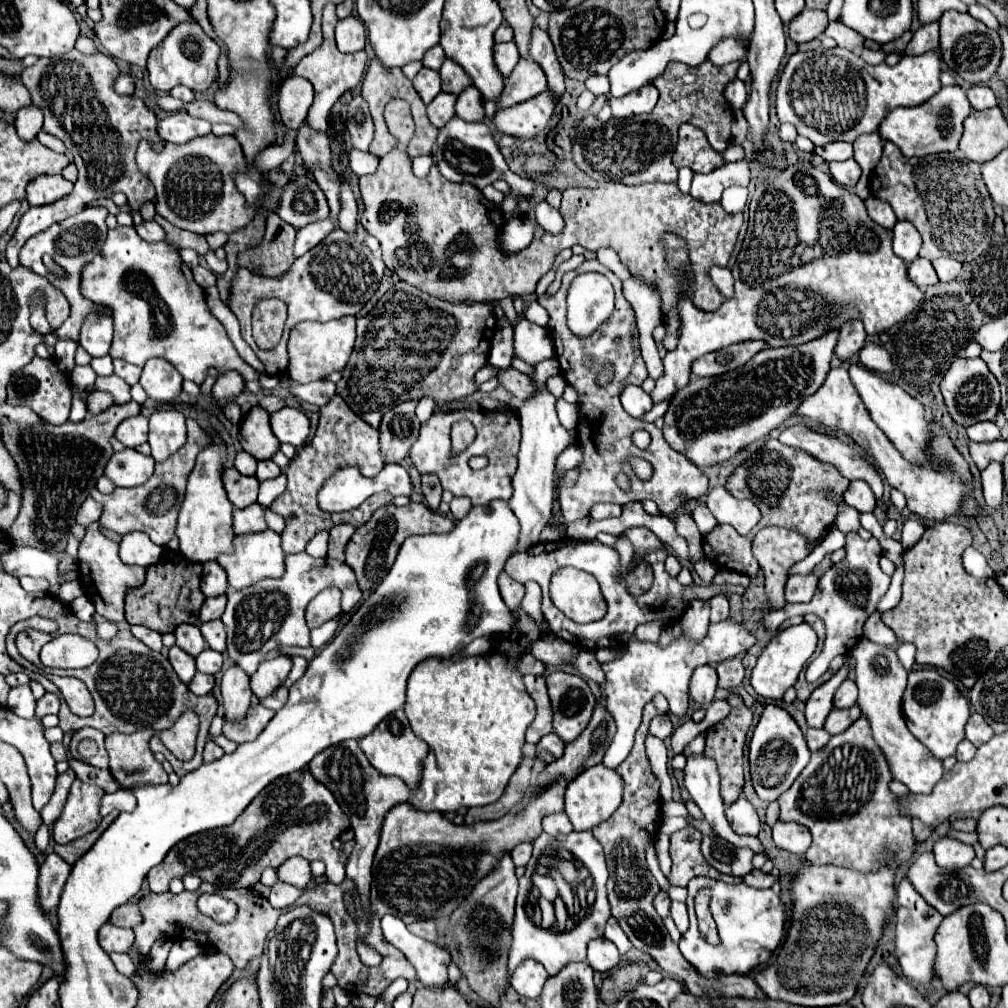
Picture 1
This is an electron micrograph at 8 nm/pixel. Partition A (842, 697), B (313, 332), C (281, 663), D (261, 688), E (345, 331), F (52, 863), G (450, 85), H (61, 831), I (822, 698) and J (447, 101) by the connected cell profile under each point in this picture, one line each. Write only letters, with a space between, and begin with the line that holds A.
A
B E
C D
F
G
H
I
J

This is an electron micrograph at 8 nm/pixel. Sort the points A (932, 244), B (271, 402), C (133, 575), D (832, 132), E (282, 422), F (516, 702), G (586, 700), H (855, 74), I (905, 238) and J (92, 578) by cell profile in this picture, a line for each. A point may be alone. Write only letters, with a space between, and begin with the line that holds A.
A
B
C J
D H
E
F
G
I

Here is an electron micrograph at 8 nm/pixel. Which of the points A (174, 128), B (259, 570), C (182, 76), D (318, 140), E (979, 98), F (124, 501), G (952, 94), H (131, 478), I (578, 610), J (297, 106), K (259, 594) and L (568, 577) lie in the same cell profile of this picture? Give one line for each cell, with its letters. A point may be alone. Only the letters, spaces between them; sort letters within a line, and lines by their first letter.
A
B
C
D
E
F
G
H
I L
J
K

